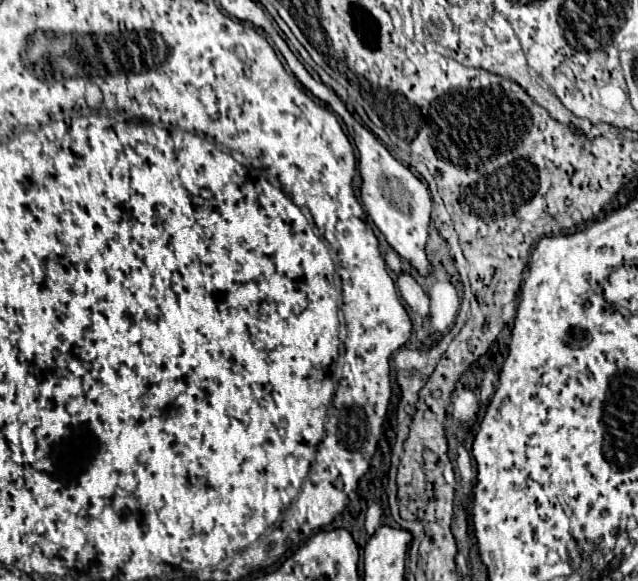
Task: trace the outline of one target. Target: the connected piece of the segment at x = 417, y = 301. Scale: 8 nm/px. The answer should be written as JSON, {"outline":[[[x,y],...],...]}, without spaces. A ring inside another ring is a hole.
{"outline":[[[407,272],[397,278],[397,288],[399,288],[403,300],[411,306],[411,310],[415,314],[419,314],[421,318],[429,316],[429,298],[423,292],[423,288]]]}

